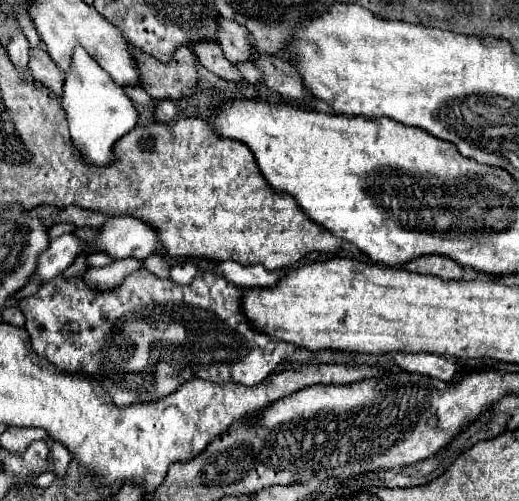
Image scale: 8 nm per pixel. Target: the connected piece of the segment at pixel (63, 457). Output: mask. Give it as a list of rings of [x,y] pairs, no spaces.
[[[50,440],[50,450],[52,450],[52,464],[54,464],[54,474],[62,474],[66,470],[66,464],[70,462],[72,454],[68,452],[68,448],[56,440]]]

